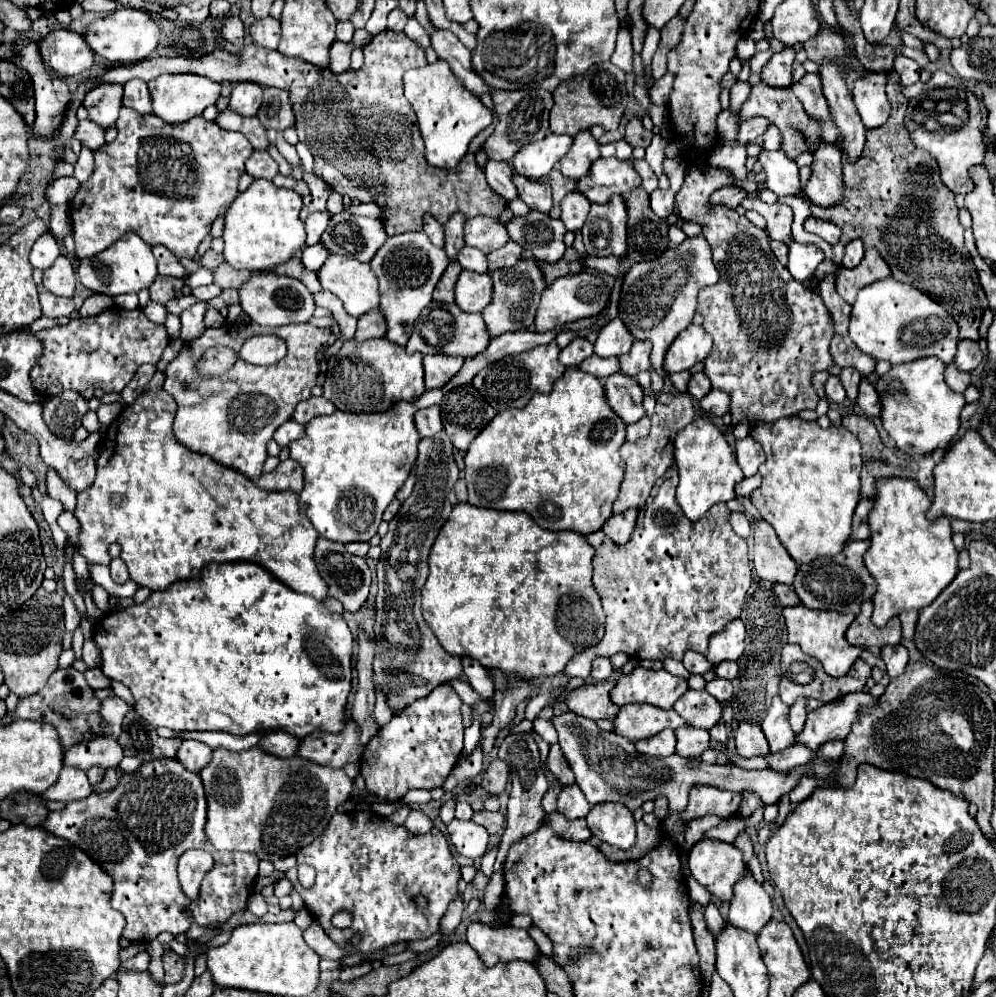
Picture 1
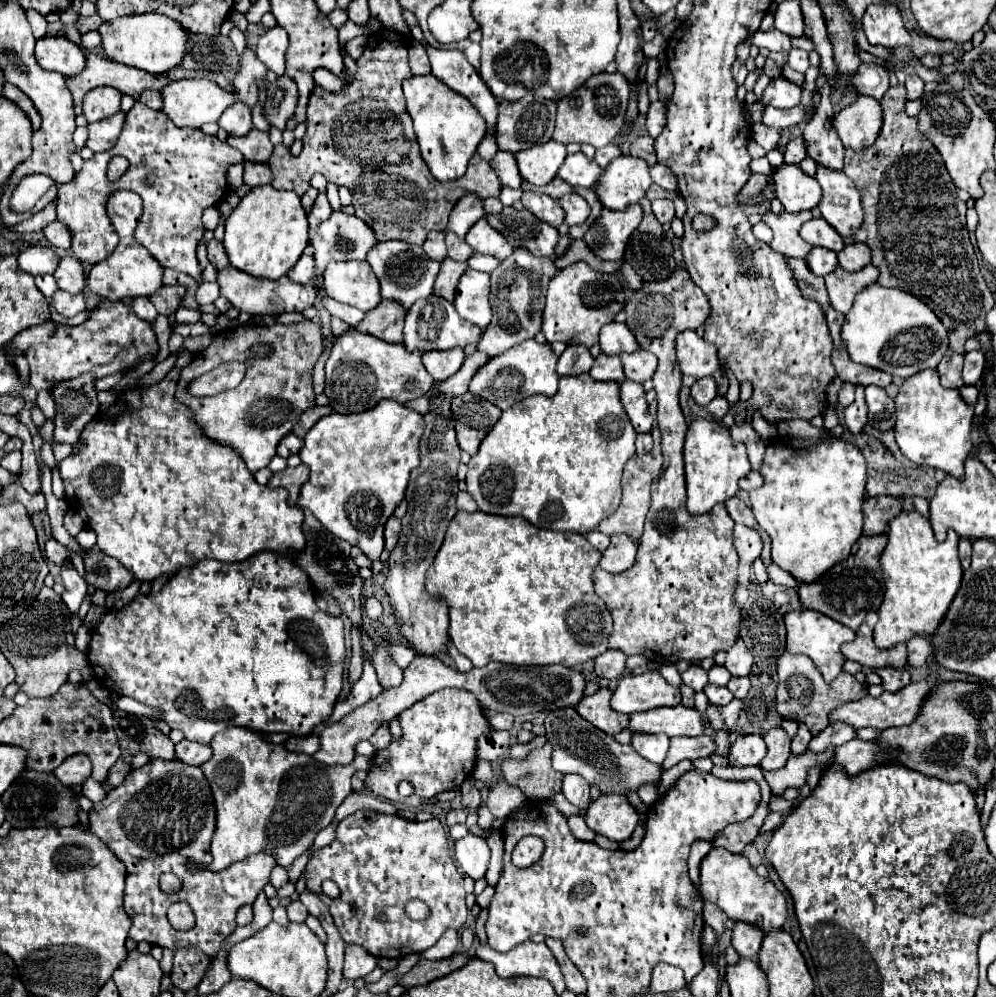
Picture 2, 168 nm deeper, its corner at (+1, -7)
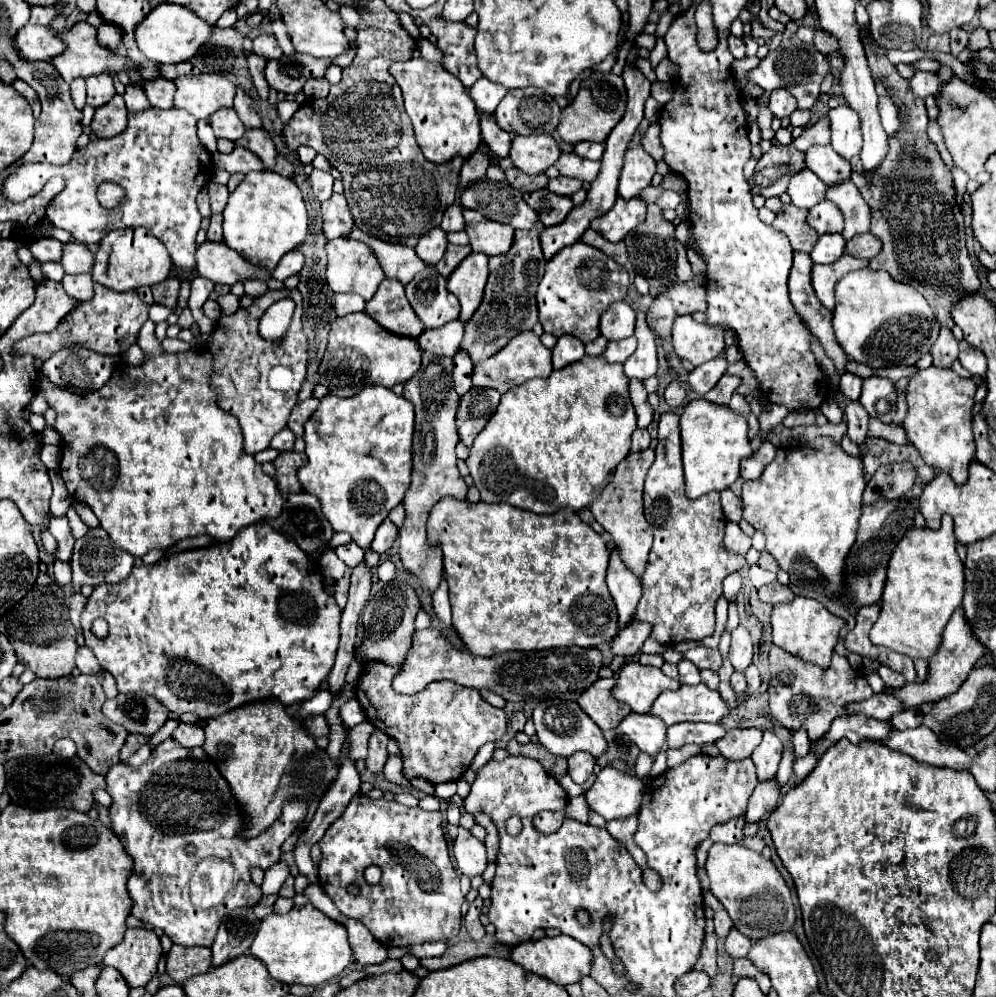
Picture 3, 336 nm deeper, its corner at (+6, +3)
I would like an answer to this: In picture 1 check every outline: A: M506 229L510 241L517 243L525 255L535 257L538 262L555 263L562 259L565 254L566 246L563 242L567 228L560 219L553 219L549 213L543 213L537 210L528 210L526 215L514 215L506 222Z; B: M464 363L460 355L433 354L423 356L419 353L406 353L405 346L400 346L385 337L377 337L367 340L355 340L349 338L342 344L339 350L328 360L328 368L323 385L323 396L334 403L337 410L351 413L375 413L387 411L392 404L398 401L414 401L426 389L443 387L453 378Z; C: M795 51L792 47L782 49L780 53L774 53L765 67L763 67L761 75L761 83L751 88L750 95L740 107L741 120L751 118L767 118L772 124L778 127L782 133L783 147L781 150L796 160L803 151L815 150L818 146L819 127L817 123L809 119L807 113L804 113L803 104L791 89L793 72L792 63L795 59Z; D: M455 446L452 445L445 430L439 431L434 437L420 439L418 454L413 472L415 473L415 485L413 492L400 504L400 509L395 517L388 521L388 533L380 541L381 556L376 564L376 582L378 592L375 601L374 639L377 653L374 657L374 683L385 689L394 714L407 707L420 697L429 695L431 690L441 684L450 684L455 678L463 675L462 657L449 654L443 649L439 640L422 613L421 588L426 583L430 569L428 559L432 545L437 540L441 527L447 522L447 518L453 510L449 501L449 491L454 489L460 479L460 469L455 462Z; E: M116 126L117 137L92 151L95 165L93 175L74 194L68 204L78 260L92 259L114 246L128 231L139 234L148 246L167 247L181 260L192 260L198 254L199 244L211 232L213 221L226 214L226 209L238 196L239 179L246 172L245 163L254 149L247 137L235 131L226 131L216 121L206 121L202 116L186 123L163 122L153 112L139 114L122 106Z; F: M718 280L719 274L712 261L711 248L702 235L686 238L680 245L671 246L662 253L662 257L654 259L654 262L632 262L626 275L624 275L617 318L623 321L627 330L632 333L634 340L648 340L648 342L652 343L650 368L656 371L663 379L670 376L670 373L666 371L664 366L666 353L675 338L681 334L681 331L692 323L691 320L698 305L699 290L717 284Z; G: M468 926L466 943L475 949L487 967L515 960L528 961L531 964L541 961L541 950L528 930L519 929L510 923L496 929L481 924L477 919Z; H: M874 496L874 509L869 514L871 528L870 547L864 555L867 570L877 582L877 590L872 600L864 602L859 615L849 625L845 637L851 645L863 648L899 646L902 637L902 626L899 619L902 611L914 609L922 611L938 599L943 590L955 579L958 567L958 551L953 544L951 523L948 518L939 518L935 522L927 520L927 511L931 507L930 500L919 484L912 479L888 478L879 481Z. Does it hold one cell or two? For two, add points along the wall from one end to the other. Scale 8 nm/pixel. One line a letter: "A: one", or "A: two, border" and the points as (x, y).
A: one
B: two, border (424, 356), (421, 363), (426, 388)
C: two, border (762, 82), (772, 87), (790, 88)
D: one
E: one
F: one
G: one
H: two, border (872, 600), (871, 621), (876, 626), (884, 626), (892, 617), (897, 616)

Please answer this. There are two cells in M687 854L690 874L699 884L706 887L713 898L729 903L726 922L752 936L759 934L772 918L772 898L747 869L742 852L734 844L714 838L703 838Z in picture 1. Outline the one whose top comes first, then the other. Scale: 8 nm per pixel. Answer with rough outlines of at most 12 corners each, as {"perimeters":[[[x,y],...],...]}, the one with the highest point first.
{"perimeters":[[[703,838],[687,854],[690,874],[729,903],[746,875],[734,844]],[[747,869],[726,922],[756,936],[772,898]]]}

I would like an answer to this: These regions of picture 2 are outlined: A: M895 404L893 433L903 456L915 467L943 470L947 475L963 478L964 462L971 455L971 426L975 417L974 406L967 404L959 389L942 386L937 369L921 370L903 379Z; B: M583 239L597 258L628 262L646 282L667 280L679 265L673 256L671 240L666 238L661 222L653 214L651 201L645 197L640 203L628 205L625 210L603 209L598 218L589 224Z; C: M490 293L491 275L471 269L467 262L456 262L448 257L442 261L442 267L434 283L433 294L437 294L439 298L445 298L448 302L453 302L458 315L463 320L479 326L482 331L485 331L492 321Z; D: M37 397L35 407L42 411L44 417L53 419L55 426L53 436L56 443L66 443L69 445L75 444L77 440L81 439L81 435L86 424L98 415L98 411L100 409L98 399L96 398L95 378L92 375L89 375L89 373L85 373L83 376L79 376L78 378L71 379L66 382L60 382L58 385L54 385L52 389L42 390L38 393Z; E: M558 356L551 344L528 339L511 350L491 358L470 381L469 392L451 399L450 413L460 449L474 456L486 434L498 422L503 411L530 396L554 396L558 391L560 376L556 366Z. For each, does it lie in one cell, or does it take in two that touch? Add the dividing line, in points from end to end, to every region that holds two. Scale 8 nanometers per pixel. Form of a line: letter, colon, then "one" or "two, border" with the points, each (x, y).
A: one
B: two, border (639, 203), (642, 210), (642, 218), (626, 242), (625, 250), (622, 254), (623, 260)
C: two, border (468, 266), (456, 284), (453, 301)
D: two, border (51, 389), (55, 410), (52, 418)
E: two, border (469, 392), (471, 391), (487, 399), (502, 411)

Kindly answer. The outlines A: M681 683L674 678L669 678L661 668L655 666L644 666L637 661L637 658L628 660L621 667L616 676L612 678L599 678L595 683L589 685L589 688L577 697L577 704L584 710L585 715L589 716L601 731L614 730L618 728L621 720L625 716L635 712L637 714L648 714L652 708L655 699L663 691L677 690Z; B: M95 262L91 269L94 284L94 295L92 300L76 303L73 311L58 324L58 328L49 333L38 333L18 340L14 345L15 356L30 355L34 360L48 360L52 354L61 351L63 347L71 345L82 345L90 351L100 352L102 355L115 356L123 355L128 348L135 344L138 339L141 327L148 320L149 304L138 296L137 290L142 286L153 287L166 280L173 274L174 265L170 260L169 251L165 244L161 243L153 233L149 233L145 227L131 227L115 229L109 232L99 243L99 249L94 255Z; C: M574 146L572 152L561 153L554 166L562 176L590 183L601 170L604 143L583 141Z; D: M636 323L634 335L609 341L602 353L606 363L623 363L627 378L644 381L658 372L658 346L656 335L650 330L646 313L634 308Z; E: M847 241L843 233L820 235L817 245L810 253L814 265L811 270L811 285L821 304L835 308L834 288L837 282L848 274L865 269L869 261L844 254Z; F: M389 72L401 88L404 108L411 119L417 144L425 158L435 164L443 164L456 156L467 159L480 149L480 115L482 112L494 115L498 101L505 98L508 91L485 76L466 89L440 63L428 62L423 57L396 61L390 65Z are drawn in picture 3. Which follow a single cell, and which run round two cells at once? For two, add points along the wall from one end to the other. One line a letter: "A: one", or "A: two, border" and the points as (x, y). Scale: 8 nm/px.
A: two, border (615, 676), (616, 683), (612, 687), (611, 693), (616, 699), (626, 703), (632, 710)
B: two, border (96, 283), (101, 283), (110, 290), (136, 291)
C: two, border (572, 152), (588, 159), (599, 161)
D: two, border (634, 335), (636, 347), (624, 360), (624, 363)
E: two, border (843, 252), (839, 259), (830, 263), (814, 263)
F: two, border (468, 89), (467, 92), (480, 114)

